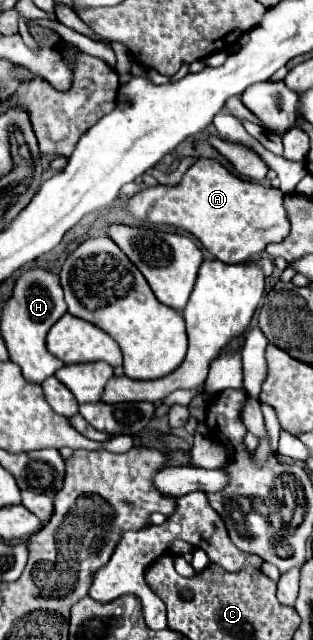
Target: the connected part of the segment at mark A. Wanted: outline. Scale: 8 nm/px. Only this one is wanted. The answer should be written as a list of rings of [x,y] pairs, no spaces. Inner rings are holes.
[[[200,158],[176,186],[148,186],[126,200],[126,212],[140,222],[166,224],[190,232],[202,246],[226,264],[242,264],[258,256],[266,244],[280,242],[290,232],[280,188],[242,180],[214,158]]]

